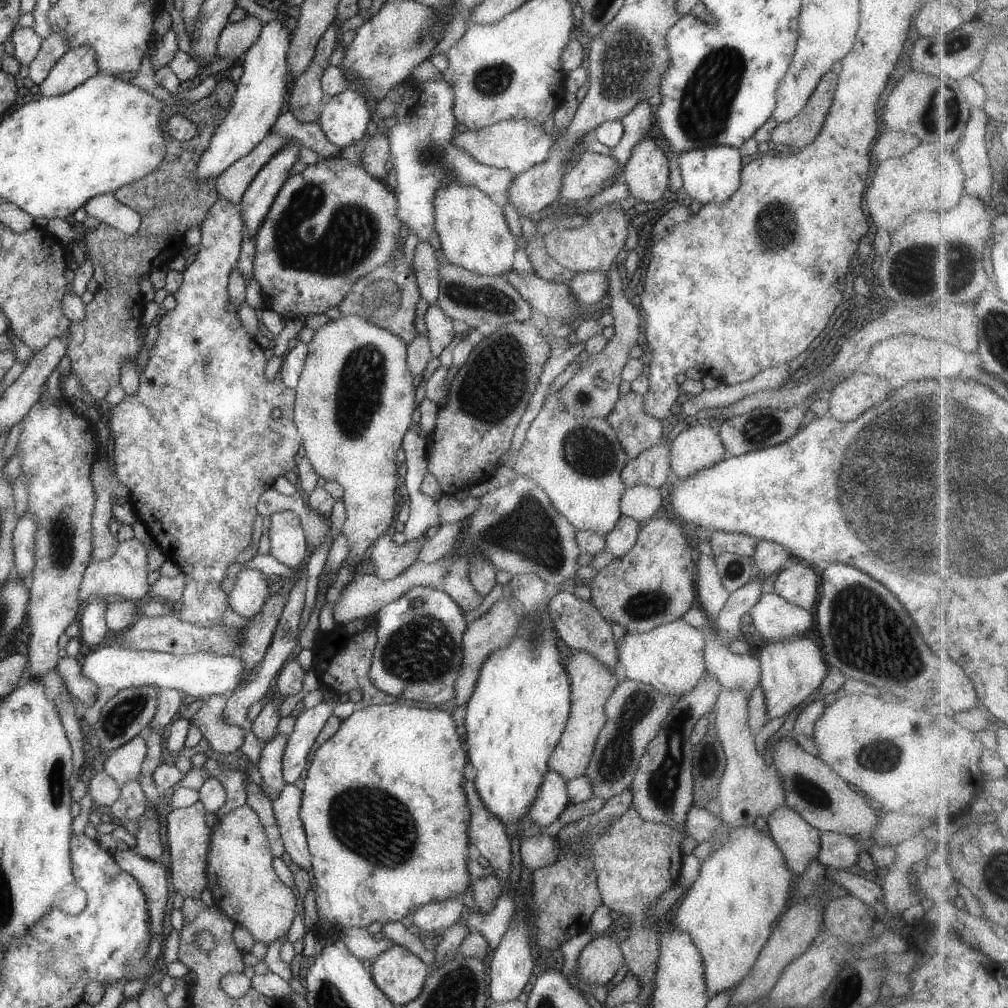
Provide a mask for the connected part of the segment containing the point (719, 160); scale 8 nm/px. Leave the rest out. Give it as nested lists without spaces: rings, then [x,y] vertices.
[[[727,146],[693,148],[689,152],[678,155],[679,174],[681,174],[687,201],[697,201],[701,205],[727,202],[727,198],[731,198],[731,194],[739,188],[740,171],[744,161],[737,149]]]

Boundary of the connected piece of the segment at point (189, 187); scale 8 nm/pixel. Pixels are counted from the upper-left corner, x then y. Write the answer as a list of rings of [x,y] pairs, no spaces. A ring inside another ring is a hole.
[[[226,77],[215,82],[214,89],[200,100],[164,104],[159,114],[159,132],[165,140],[165,154],[159,166],[112,193],[117,202],[139,214],[139,229],[135,234],[127,235],[100,223],[91,233],[85,232],[83,241],[79,241],[89,260],[101,264],[104,280],[93,293],[93,300],[83,306],[83,320],[69,324],[66,356],[70,359],[71,371],[94,402],[102,400],[111,388],[120,384],[121,364],[125,360],[135,361],[143,345],[139,326],[146,301],[139,290],[139,278],[148,276],[152,270],[179,255],[185,245],[184,232],[193,226],[199,227],[199,222],[203,222],[207,210],[218,198],[214,180],[197,182],[193,168],[207,148],[215,126],[227,114],[233,90],[233,81]],[[174,114],[184,116],[195,125],[197,134],[188,142],[178,142],[166,131],[167,119]]]

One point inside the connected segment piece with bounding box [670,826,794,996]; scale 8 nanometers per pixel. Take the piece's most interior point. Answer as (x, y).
(728, 912)

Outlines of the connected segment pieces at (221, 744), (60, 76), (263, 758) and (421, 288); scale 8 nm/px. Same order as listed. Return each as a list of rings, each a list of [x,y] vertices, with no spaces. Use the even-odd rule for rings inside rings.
[[[210,695],[188,721],[201,732],[211,752],[229,754],[243,744],[244,732],[239,726],[223,722],[223,710],[227,695]]]
[[[75,46],[53,64],[53,68],[41,85],[37,86],[41,97],[55,97],[66,94],[87,78],[97,74],[95,52],[91,46]]]
[[[276,734],[270,742],[262,744],[258,758],[257,772],[259,772],[261,783],[257,786],[263,792],[261,796],[265,796],[269,802],[285,786],[281,778],[281,754],[283,754],[285,740],[287,736]]]
[[[418,242],[413,250],[411,268],[416,278],[417,292],[419,298],[424,300],[427,305],[431,306],[436,302],[437,288],[437,264],[434,248],[429,242]]]

